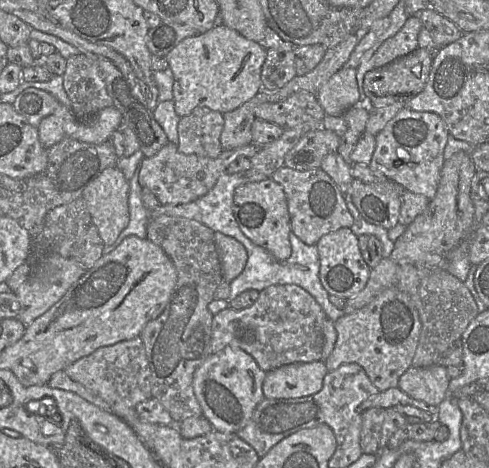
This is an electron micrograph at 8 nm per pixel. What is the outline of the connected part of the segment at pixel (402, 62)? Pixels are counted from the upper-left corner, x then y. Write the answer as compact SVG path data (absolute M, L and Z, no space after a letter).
M417 48L412 53L397 58L382 67L368 71L363 80L364 93L374 108L387 106L392 103L406 104L419 94L426 86L433 63L434 52Z

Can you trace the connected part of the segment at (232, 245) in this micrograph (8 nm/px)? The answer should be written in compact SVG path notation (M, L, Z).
M215 232L215 243L224 281L230 283L243 272L248 258L247 251L239 241L220 232Z

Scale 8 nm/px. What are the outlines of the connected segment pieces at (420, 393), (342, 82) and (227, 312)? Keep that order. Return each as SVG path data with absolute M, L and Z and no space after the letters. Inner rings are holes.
M411 366L399 379L398 387L415 400L432 406L439 406L449 395L450 378L447 367Z
M342 67L319 88L316 93L317 100L327 115L343 116L348 109L359 104L360 94L356 72L356 68Z
M295 284L273 285L259 293L258 299L248 308L234 310L229 307L214 315L211 354L227 346L238 347L250 354L265 372L287 364L321 360L324 324L328 317L315 298Z

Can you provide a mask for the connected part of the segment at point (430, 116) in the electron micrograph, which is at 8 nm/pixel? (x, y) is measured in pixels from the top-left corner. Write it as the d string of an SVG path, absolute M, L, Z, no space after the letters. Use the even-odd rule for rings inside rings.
M403 107L376 135L376 146L369 166L408 191L432 200L444 165L448 137L449 131L437 113Z

